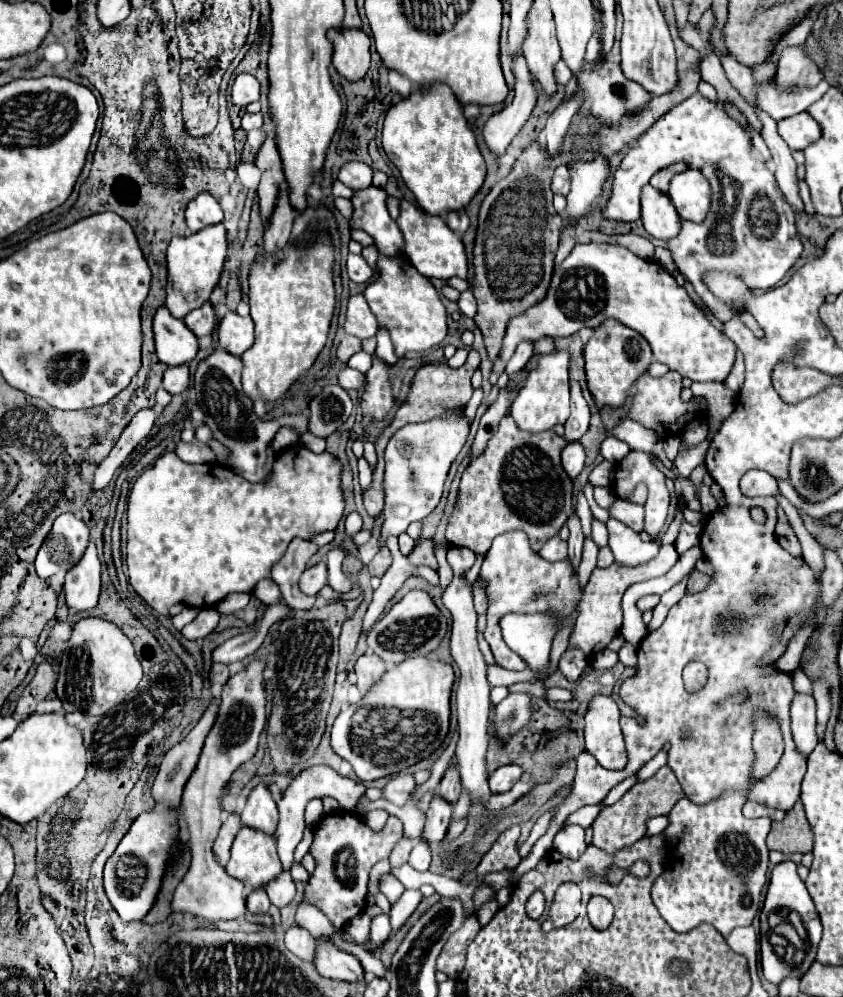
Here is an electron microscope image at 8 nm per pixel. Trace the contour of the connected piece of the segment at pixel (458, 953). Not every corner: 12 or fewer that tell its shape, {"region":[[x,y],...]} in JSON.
{"region":[[470,917],[450,935],[437,970],[452,980],[465,966],[468,945],[478,931]]}

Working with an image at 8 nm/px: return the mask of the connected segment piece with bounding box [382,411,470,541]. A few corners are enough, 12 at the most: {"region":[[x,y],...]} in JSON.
{"region":[[460,415],[398,429],[386,445],[382,541],[442,497],[468,437]]}

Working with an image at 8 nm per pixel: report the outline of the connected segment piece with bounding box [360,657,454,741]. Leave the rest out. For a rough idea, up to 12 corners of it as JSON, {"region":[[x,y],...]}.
{"region":[[410,657],[388,669],[360,705],[428,713],[450,723],[454,671]]}

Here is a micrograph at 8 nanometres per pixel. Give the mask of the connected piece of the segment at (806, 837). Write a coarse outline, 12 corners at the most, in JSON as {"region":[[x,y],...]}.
{"region":[[798,803],[772,823],[768,849],[812,851],[812,829]]}

